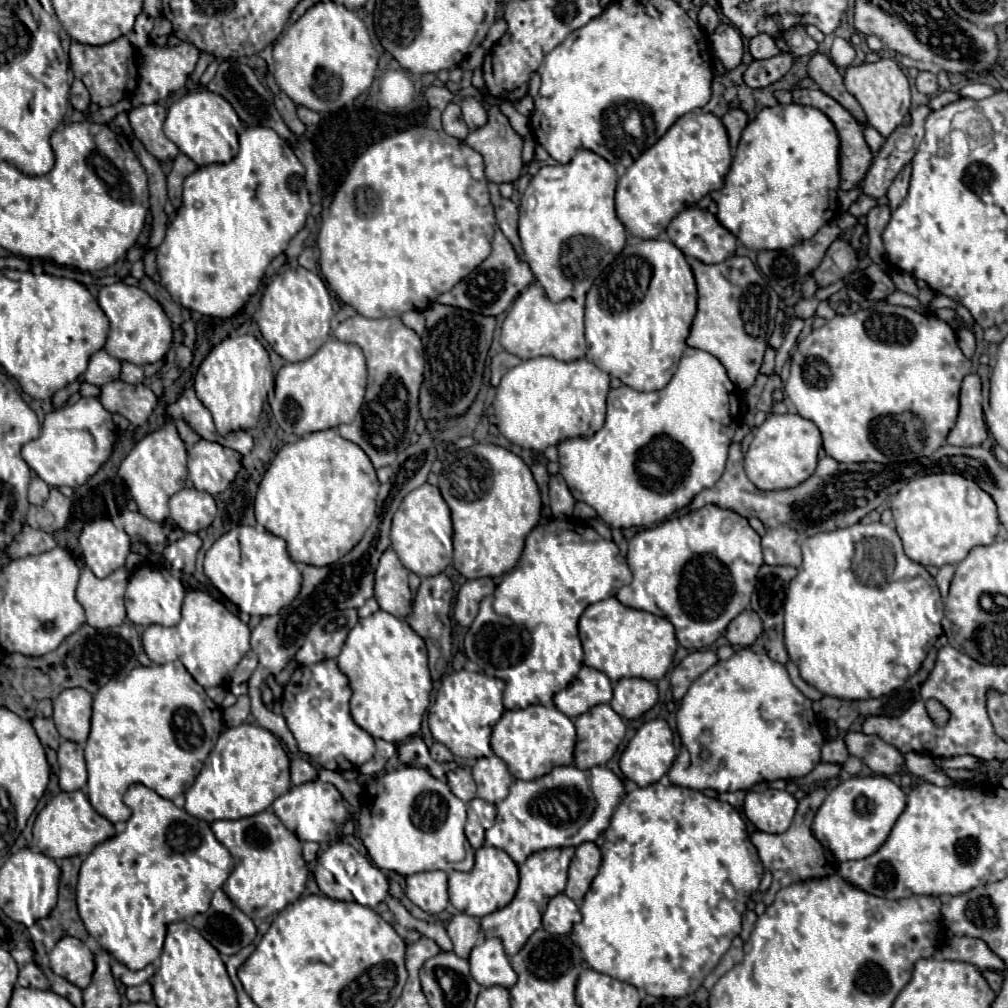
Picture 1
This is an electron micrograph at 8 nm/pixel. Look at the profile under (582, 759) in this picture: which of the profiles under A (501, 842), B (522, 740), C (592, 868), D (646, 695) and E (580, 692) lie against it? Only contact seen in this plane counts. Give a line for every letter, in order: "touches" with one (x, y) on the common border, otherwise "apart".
A: touches (579, 767)
B: touches (575, 741)
C: apart
D: touches (617, 713)
E: touches (590, 708)

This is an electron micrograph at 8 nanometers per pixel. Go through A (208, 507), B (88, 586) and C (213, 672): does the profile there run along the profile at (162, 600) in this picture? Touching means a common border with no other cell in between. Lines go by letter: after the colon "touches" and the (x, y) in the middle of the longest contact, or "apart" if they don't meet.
A: apart
B: touches (123, 598)
C: touches (173, 625)

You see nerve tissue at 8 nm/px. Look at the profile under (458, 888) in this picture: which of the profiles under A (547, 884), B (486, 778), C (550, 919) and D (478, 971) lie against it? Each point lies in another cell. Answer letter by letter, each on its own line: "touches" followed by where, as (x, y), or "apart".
A: touches (511, 899)
B: apart
C: apart
D: apart

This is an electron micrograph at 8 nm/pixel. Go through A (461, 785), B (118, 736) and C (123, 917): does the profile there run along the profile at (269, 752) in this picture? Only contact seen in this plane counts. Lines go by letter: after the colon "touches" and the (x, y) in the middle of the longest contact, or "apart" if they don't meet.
A: apart
B: touches (204, 762)
C: touches (196, 817)

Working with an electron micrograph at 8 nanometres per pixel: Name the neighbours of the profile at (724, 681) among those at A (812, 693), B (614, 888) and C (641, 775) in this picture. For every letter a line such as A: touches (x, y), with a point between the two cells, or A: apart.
A: touches (795, 685)
B: touches (687, 787)
C: touches (673, 761)

